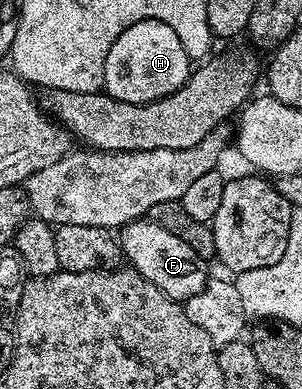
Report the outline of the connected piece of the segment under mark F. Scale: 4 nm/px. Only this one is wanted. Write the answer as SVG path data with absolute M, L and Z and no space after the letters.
M149 218L133 220L121 229L120 243L123 257L141 276L148 278L148 282L152 282L156 290L164 290L168 298L184 302L204 290L208 282L207 261L201 260L196 250L188 246L188 242L176 238L176 234L168 234L168 230L164 230L164 226L160 226L156 221Z

